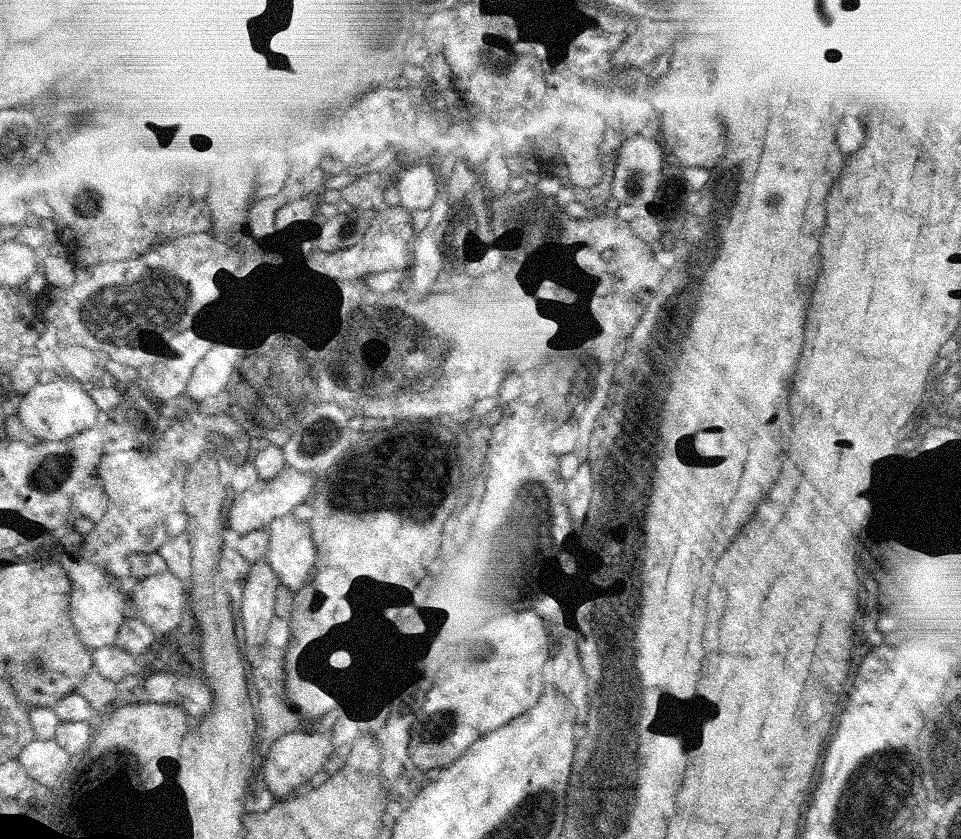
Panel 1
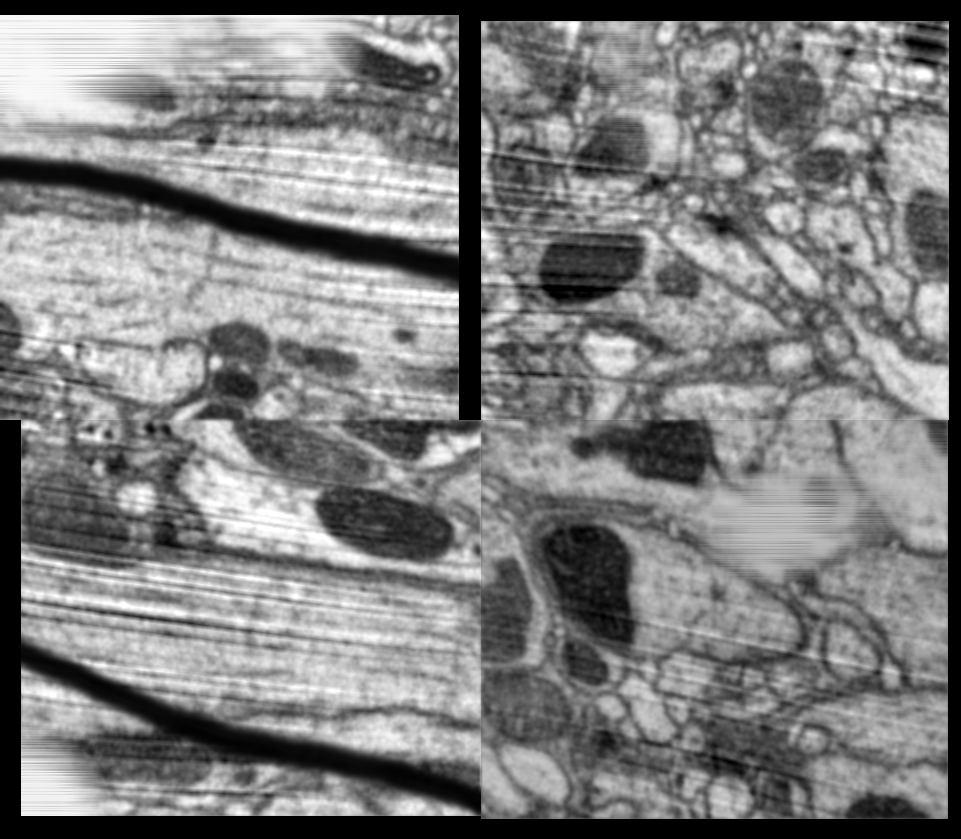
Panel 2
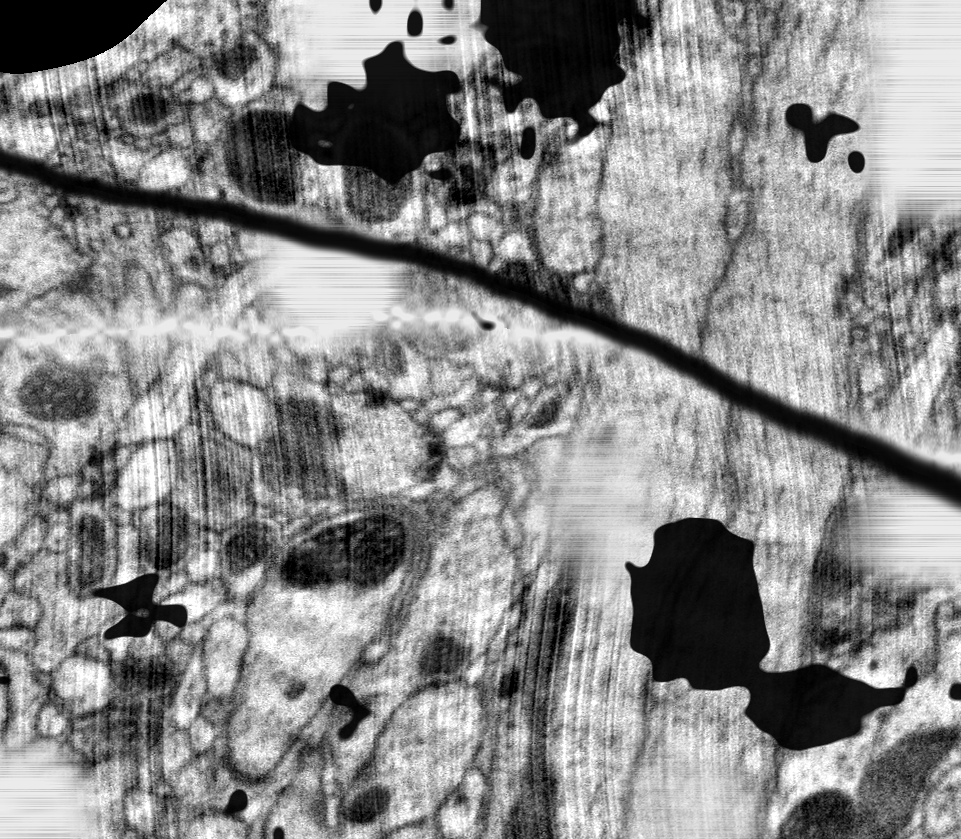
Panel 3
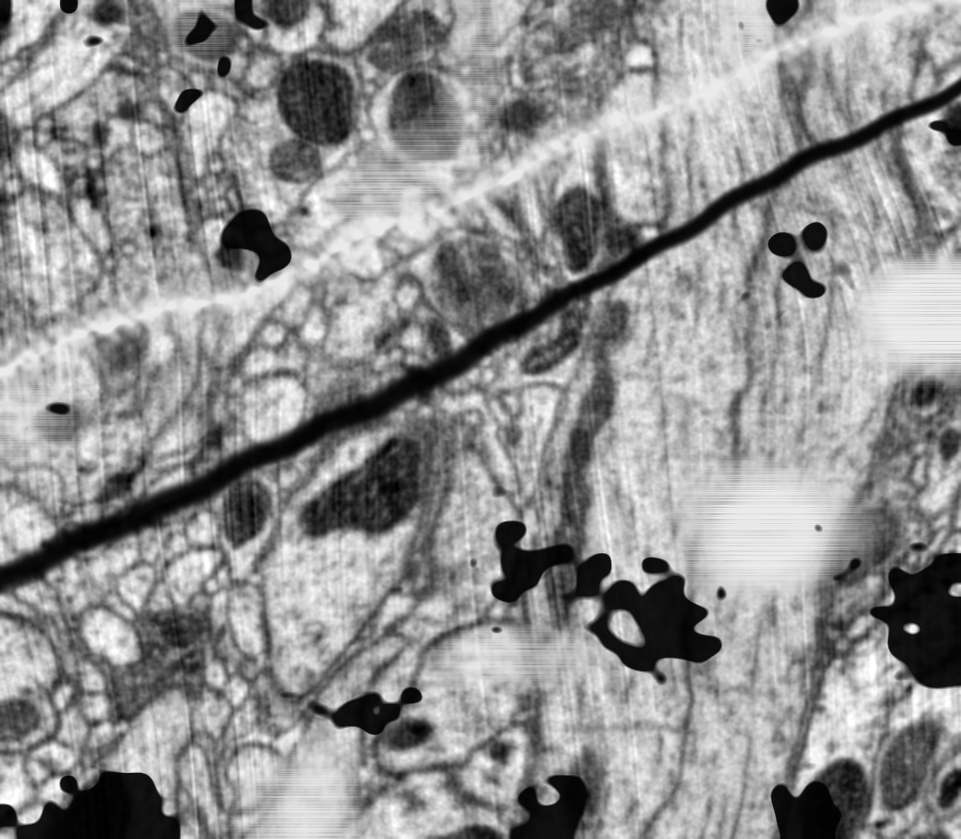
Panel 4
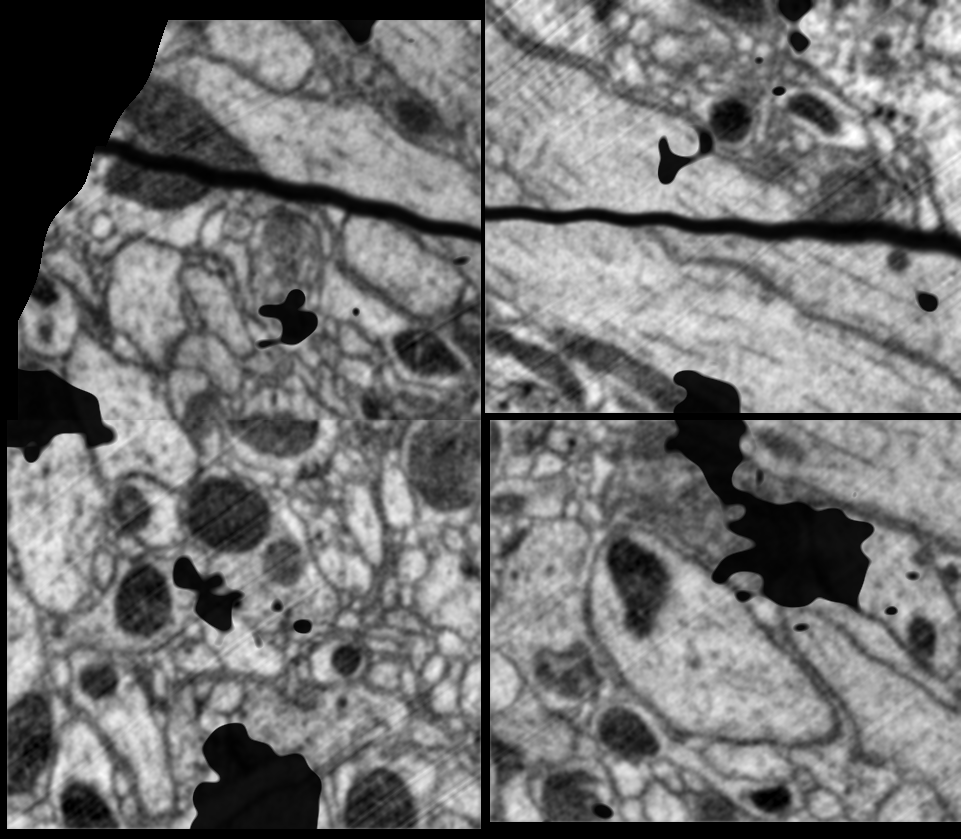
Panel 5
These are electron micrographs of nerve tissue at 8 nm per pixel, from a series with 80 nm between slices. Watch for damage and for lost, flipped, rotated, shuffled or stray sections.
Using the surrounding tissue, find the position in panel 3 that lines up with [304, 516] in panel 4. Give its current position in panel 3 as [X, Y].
[298, 560]

